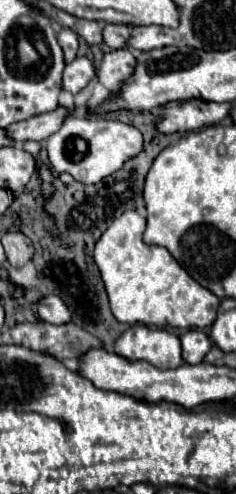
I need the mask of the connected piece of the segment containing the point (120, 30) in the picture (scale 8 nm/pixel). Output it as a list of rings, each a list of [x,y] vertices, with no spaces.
[[[106,23],[102,29],[104,35],[104,43],[112,49],[124,49],[126,41],[128,41],[128,27],[126,25],[114,25],[114,23]]]

